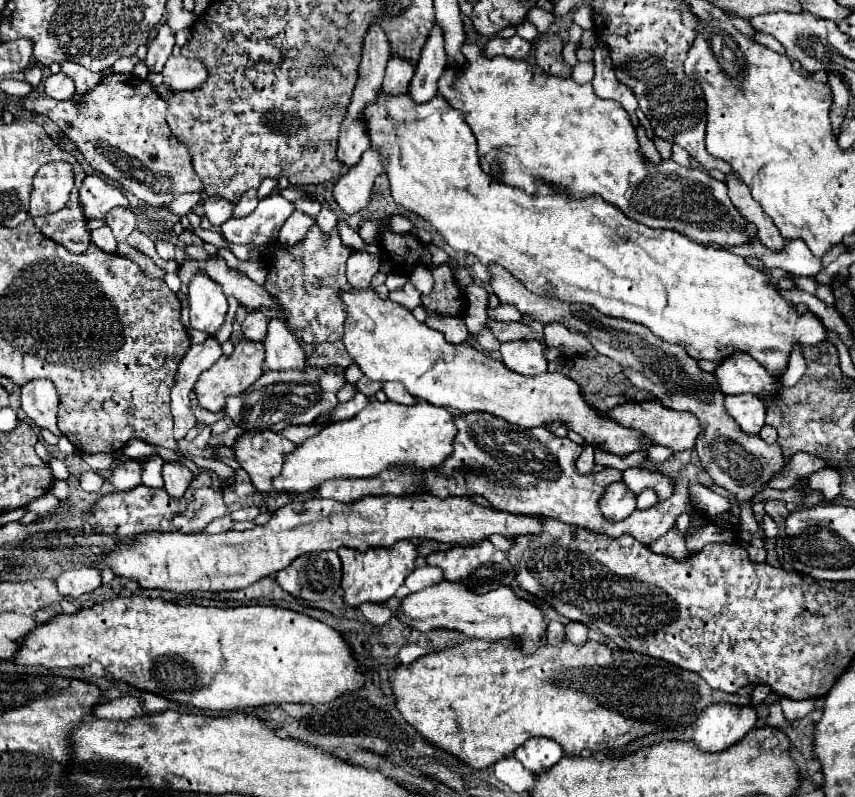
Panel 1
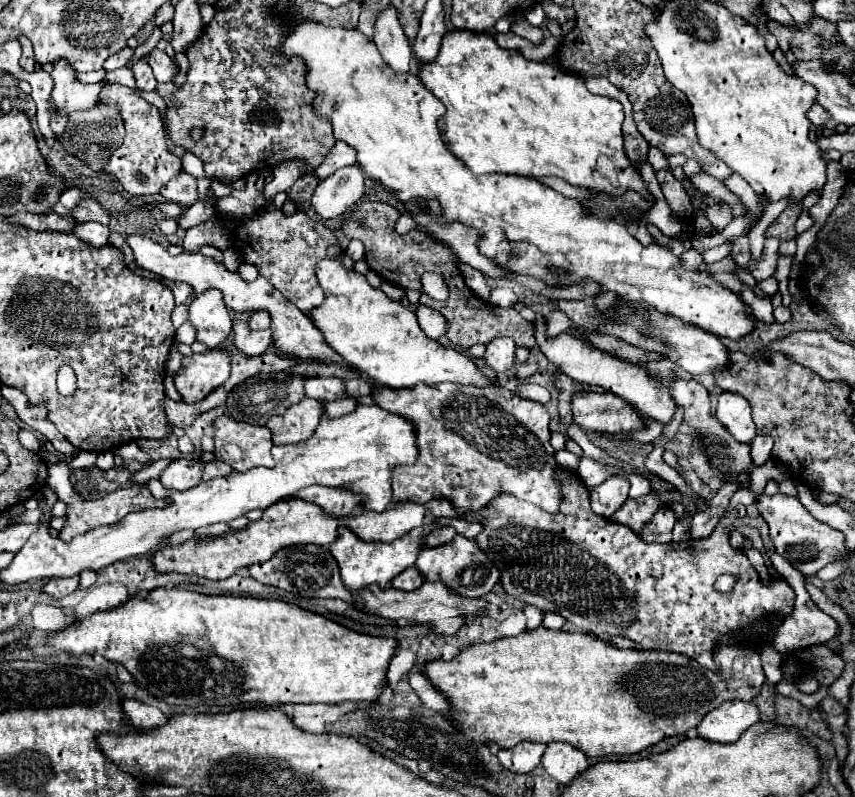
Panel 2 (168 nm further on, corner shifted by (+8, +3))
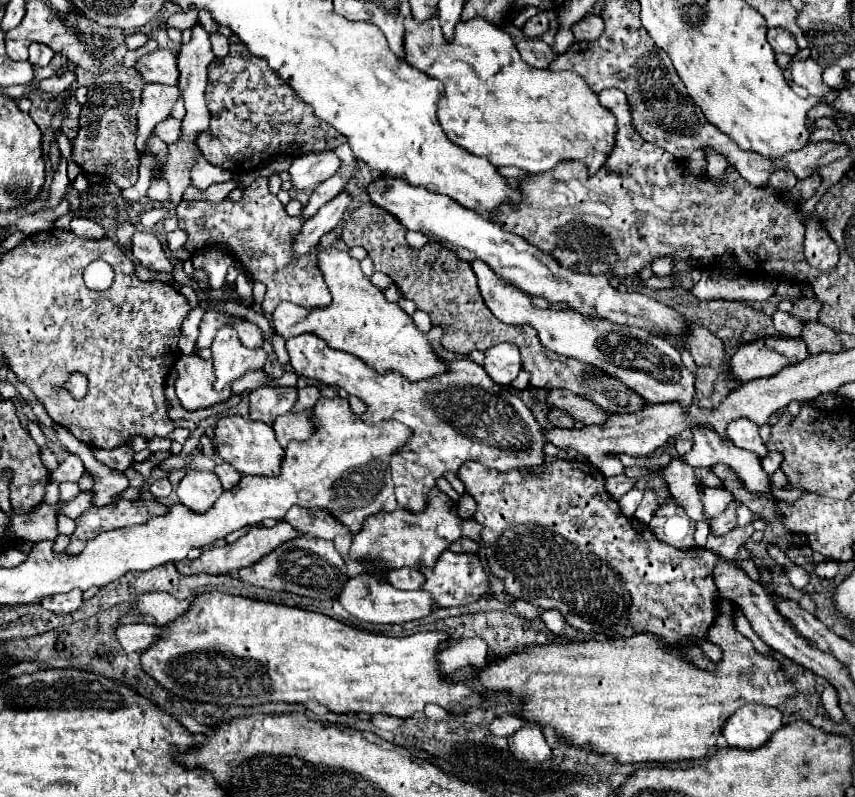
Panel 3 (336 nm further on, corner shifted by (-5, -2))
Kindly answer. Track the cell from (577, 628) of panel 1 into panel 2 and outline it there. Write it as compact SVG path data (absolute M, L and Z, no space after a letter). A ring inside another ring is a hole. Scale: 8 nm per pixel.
M544 613L544 621L542 621L548 629L554 629L554 631L562 631L564 625L566 625L566 619L562 615L554 615L554 613Z

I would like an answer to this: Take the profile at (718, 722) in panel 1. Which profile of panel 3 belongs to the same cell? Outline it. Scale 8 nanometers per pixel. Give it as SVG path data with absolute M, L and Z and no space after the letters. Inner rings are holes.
M747 704L739 708L723 726L729 746L739 750L755 750L771 740L771 734L783 726L783 714L777 708Z

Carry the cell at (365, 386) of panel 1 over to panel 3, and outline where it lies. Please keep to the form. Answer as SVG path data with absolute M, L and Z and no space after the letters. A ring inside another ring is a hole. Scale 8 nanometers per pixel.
M315 386L299 388L299 390L297 390L297 402L295 402L295 406L291 408L291 412L295 412L295 414L305 412L305 410L313 408L317 400L319 400L319 388L315 388Z

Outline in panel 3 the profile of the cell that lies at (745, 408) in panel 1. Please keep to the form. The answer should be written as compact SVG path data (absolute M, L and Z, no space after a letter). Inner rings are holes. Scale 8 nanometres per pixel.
M733 420L729 426L727 426L727 436L729 440L737 446L737 448L745 448L745 450L751 450L751 452L757 452L759 458L763 458L767 454L767 448L759 436L759 426L757 424L751 424L749 420Z

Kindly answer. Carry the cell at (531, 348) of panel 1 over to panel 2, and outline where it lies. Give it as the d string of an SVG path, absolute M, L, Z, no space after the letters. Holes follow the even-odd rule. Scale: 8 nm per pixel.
M510 337L492 339L486 345L486 363L496 371L508 371L516 365L516 343Z

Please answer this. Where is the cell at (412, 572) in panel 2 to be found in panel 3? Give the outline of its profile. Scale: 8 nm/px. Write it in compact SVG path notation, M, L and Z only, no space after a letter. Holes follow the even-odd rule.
M415 568L387 570L385 578L399 590L419 590L423 586L423 576L419 576L419 572Z

